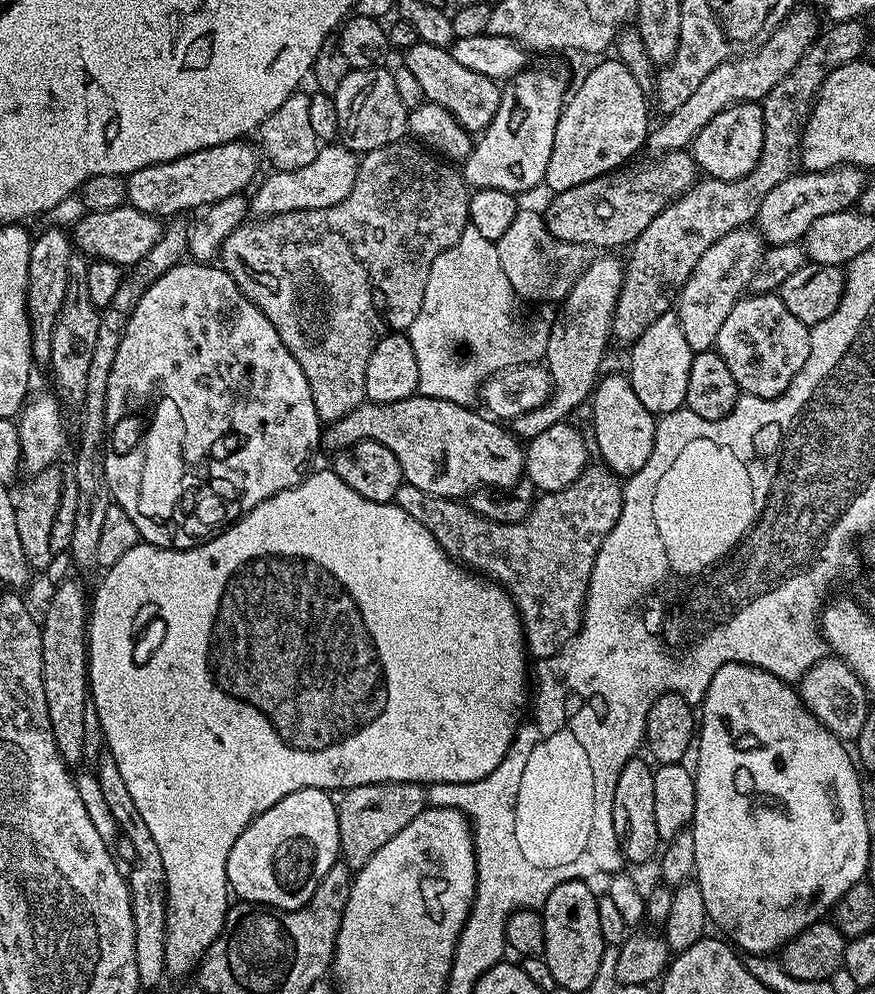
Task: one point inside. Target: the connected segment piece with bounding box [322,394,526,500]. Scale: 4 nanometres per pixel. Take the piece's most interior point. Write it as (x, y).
(447, 449)

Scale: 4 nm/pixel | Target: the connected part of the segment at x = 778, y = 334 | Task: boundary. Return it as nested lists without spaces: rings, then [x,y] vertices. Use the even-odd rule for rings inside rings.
[[[771,293],[750,294],[741,297],[730,310],[729,317],[722,322],[722,328],[716,339],[716,351],[730,368],[737,387],[745,394],[762,399],[772,400],[794,382],[794,374],[806,366],[806,358],[810,358],[810,328],[809,325],[798,322],[790,310],[780,301],[779,295]]]

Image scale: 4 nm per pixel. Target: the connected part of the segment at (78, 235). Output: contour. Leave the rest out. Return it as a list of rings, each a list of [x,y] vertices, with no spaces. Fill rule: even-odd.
[[[131,206],[102,210],[101,212],[85,211],[81,220],[71,229],[70,236],[75,247],[85,257],[114,262],[121,266],[134,266],[160,241],[162,224],[157,217],[142,214],[142,210]]]

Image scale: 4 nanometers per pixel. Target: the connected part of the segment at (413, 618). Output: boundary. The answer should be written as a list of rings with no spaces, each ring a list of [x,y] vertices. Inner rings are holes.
[[[335,470],[328,472],[316,472],[305,476],[304,481],[290,490],[282,490],[266,502],[254,506],[244,516],[241,516],[235,524],[229,524],[219,534],[197,543],[195,546],[185,547],[183,550],[173,550],[172,548],[159,548],[153,544],[138,543],[129,550],[123,558],[118,558],[114,566],[103,573],[104,581],[100,584],[100,589],[90,600],[90,619],[88,621],[88,686],[90,689],[90,704],[94,709],[94,720],[100,723],[100,732],[104,735],[106,751],[112,755],[114,762],[118,762],[118,770],[122,770],[122,779],[126,781],[126,786],[134,797],[134,806],[142,813],[142,819],[146,822],[154,842],[158,845],[158,851],[162,853],[162,866],[165,867],[164,891],[167,897],[167,916],[165,918],[165,962],[164,967],[169,973],[176,976],[184,976],[193,971],[199,965],[200,959],[205,952],[211,948],[212,943],[218,938],[218,934],[224,929],[224,915],[228,913],[230,907],[230,889],[228,886],[228,871],[226,862],[230,858],[230,850],[234,842],[246,830],[246,826],[252,824],[254,818],[258,818],[274,802],[282,802],[286,794],[294,794],[303,788],[323,788],[333,790],[347,790],[354,786],[366,786],[367,784],[381,784],[382,782],[414,782],[415,784],[465,784],[466,782],[478,782],[486,778],[494,770],[498,770],[498,762],[506,758],[510,746],[514,742],[516,732],[520,729],[522,721],[526,716],[526,709],[530,704],[530,680],[528,684],[528,660],[529,653],[526,651],[524,643],[524,623],[520,620],[520,614],[516,610],[516,604],[512,600],[512,595],[495,580],[488,579],[483,574],[477,574],[469,570],[465,565],[455,561],[444,547],[418,522],[418,518],[410,518],[406,510],[402,510],[396,503],[379,504],[370,502],[362,498],[362,494],[354,494],[342,478],[338,478]],[[140,628],[148,628],[148,636],[152,640],[160,639],[156,648],[148,648],[144,652],[144,664],[136,661],[136,647],[140,644]]]

